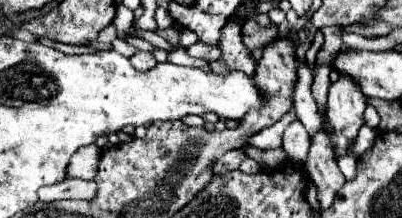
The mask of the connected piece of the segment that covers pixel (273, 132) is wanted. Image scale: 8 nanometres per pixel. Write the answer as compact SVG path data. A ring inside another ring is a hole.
M293 109L287 113L287 115L283 115L275 125L271 125L271 127L265 127L263 131L259 131L257 135L253 135L247 143L249 145L253 145L253 147L259 147L259 149L279 149L283 143L281 143L281 139L283 139L283 131L285 131L285 127L291 123L291 121L295 121L297 119L297 115L293 113Z

